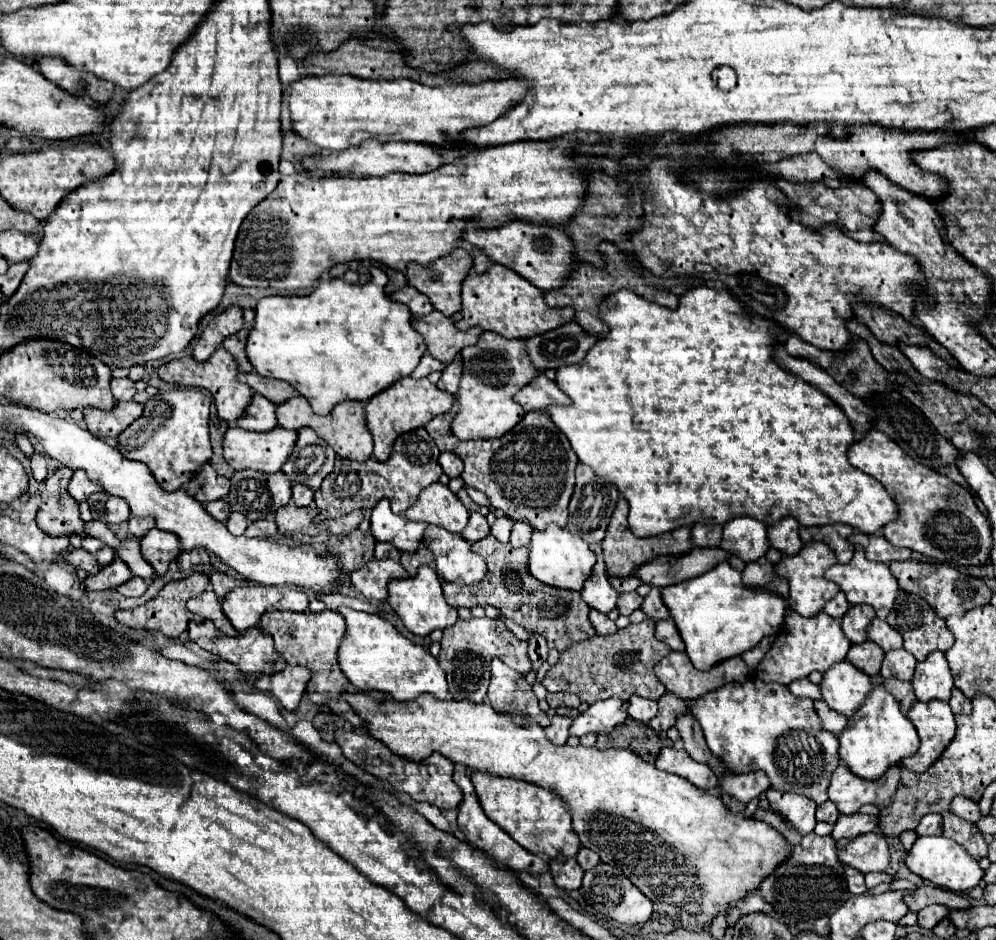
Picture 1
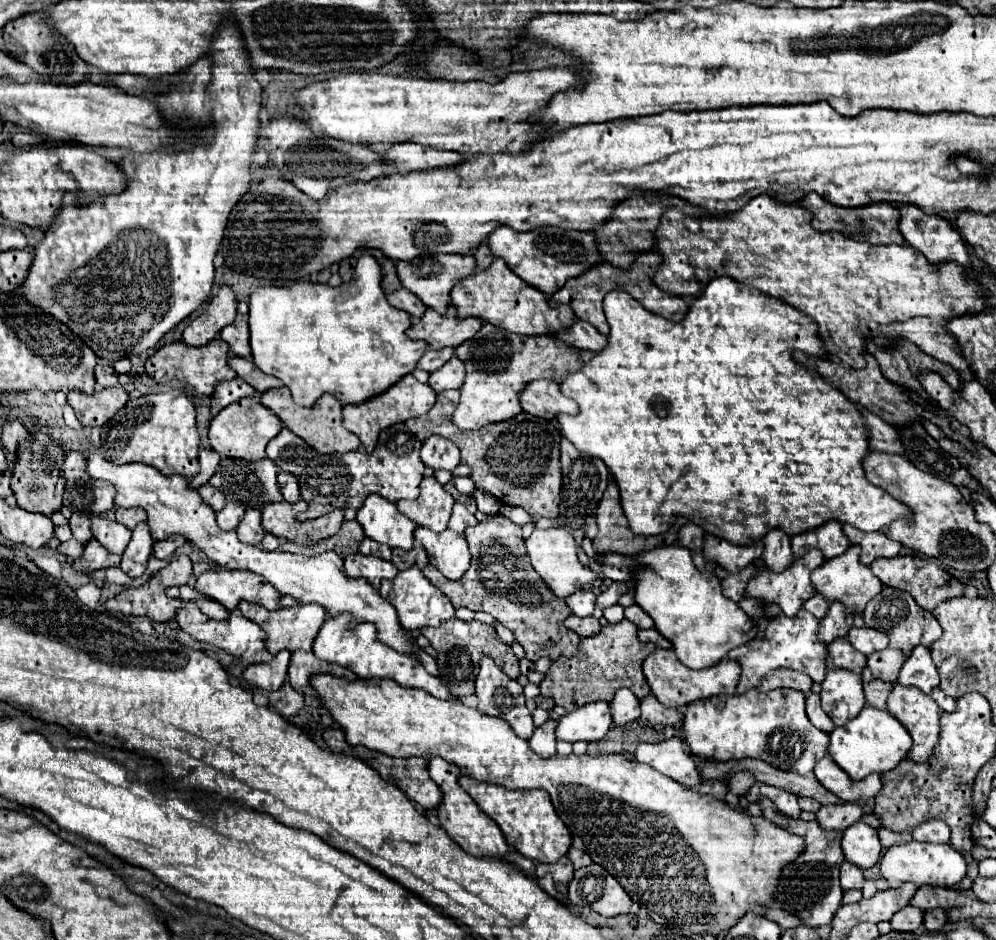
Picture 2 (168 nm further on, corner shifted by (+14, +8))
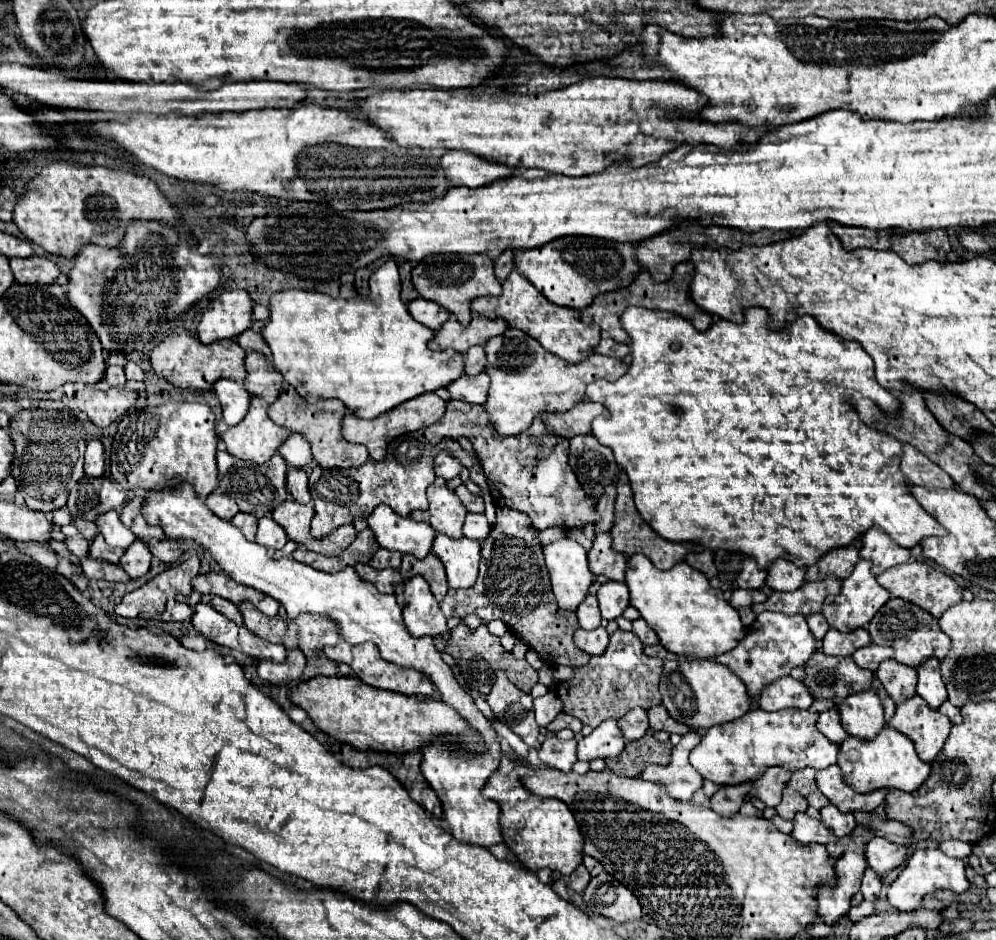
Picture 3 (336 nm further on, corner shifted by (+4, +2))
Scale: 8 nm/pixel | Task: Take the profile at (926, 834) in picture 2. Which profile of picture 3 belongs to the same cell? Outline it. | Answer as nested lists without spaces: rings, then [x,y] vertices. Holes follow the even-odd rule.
[[[944,840],[938,846],[946,856],[954,856],[954,858],[968,858],[972,854],[972,846],[960,840]]]

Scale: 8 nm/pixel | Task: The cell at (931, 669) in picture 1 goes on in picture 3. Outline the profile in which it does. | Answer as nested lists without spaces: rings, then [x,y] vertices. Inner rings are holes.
[[[928,658],[918,666],[918,696],[926,700],[930,708],[938,708],[946,700],[946,686],[940,674],[940,662],[936,658]]]

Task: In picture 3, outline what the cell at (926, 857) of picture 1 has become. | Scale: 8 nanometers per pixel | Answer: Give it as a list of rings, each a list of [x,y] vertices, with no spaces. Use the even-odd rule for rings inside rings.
[[[916,850],[906,868],[898,874],[898,878],[888,888],[888,902],[896,910],[914,910],[920,906],[920,900],[924,894],[932,890],[952,890],[956,894],[962,894],[970,888],[970,882],[966,878],[966,864],[960,858],[950,858],[940,850]]]

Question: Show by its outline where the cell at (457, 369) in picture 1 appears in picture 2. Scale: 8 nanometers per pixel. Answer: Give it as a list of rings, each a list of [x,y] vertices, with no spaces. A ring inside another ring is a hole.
[[[454,356],[448,364],[444,364],[442,368],[438,368],[430,374],[428,384],[432,386],[434,392],[444,392],[450,388],[460,388],[464,376],[466,376],[466,368],[464,368],[462,360]]]

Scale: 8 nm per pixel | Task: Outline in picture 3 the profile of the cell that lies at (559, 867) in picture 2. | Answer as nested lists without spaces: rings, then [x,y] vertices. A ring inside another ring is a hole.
[[[580,864],[578,866],[578,870],[576,872],[572,872],[570,876],[568,876],[568,888],[572,888],[574,892],[582,892],[584,888],[586,888],[586,884],[588,884],[588,880],[590,880],[590,874],[588,874],[588,870]]]

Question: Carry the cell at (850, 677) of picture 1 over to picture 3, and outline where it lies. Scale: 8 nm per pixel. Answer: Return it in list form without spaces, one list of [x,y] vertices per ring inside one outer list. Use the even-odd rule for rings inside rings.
[[[864,690],[858,694],[850,694],[840,706],[838,706],[842,726],[850,736],[858,738],[872,738],[880,732],[880,728],[886,724],[882,714],[882,702],[872,690]]]

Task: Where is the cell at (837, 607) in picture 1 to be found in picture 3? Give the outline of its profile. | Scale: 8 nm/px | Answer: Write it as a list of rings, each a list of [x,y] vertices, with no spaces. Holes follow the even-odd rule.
[[[816,612],[816,614],[810,614],[808,616],[808,626],[810,626],[810,630],[812,630],[812,634],[818,638],[818,640],[822,640],[824,636],[826,636],[826,632],[828,632],[828,622],[826,622],[826,618],[824,618],[824,614],[820,614],[820,612]]]

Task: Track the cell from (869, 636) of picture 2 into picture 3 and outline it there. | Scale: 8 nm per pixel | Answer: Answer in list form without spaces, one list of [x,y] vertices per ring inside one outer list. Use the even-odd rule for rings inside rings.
[[[872,642],[872,644],[864,646],[864,648],[858,648],[858,650],[852,654],[854,662],[856,662],[860,668],[868,668],[868,670],[872,670],[872,672],[878,670],[878,664],[880,664],[882,660],[888,660],[888,658],[892,658],[892,656],[894,656],[894,654],[892,654],[892,646],[880,646],[880,644],[876,644],[876,642]]]

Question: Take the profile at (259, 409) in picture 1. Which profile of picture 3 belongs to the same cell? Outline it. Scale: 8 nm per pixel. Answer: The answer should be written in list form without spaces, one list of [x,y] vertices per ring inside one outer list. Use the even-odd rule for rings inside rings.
[[[218,380],[212,390],[216,392],[216,396],[222,404],[224,422],[228,426],[236,426],[250,408],[252,396],[248,394],[248,390],[244,390],[244,386],[234,380]]]

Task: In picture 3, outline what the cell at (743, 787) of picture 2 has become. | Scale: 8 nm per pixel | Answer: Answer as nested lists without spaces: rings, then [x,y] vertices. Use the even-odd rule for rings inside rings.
[[[780,766],[768,768],[758,780],[752,782],[752,800],[760,800],[766,806],[778,806],[782,788],[792,776],[790,770],[784,770]]]

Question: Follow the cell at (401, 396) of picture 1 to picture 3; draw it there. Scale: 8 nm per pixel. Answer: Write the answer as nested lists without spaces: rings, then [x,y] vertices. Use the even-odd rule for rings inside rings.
[[[428,392],[428,394],[420,394],[412,400],[406,400],[402,402],[400,406],[388,410],[386,414],[374,418],[374,420],[362,420],[354,414],[346,414],[344,420],[342,420],[342,436],[348,440],[348,442],[356,442],[356,444],[364,444],[370,452],[370,456],[374,460],[382,460],[384,454],[386,454],[386,444],[396,438],[396,436],[402,436],[402,434],[408,434],[408,432],[416,432],[416,430],[422,430],[430,424],[434,424],[436,420],[440,420],[446,412],[446,402],[442,398],[438,398],[434,392]]]

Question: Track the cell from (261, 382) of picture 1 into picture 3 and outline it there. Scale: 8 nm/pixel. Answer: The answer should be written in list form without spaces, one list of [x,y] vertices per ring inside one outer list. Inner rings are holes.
[[[248,354],[246,356],[246,370],[248,376],[244,380],[244,388],[252,396],[260,396],[264,402],[272,404],[282,390],[282,378],[272,370],[270,360],[266,360],[262,354]]]

